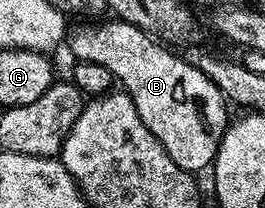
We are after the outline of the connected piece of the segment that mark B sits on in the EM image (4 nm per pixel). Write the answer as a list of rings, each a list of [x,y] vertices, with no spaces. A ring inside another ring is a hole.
[[[107,18],[103,21],[77,22],[66,33],[65,46],[68,46],[73,58],[80,62],[89,62],[103,66],[120,87],[126,91],[135,102],[139,118],[147,126],[147,130],[160,140],[160,144],[170,154],[171,160],[180,169],[194,174],[205,171],[212,165],[217,156],[218,146],[229,125],[227,101],[217,86],[201,70],[191,66],[182,55],[171,51],[164,43],[157,41],[148,32],[135,27],[125,20]]]

